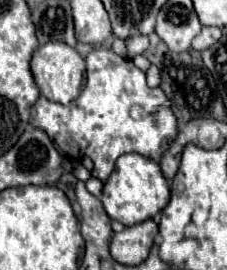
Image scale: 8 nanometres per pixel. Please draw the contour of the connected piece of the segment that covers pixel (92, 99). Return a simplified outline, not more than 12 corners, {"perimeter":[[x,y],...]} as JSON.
{"perimeter":[[93,49],[69,105],[31,119],[107,181],[123,153],[157,161],[177,131],[159,87]]}

